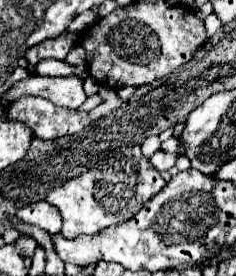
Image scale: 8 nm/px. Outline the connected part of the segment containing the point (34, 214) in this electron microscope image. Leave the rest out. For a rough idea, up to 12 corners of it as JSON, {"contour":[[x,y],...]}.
{"contour":[[46,202],[28,204],[16,212],[22,222],[50,234],[60,232],[62,218]]}

